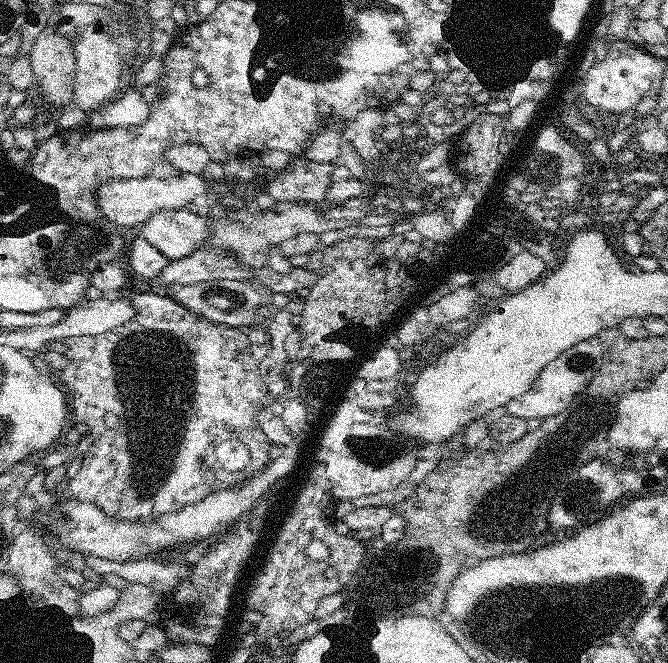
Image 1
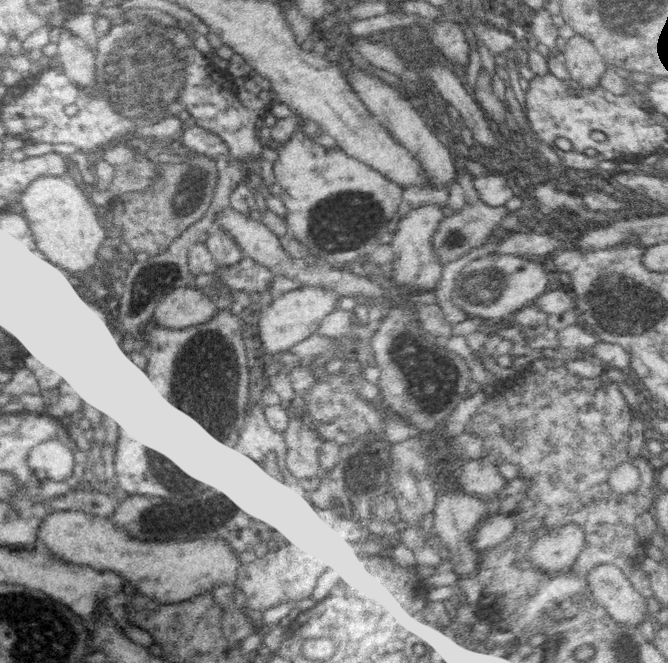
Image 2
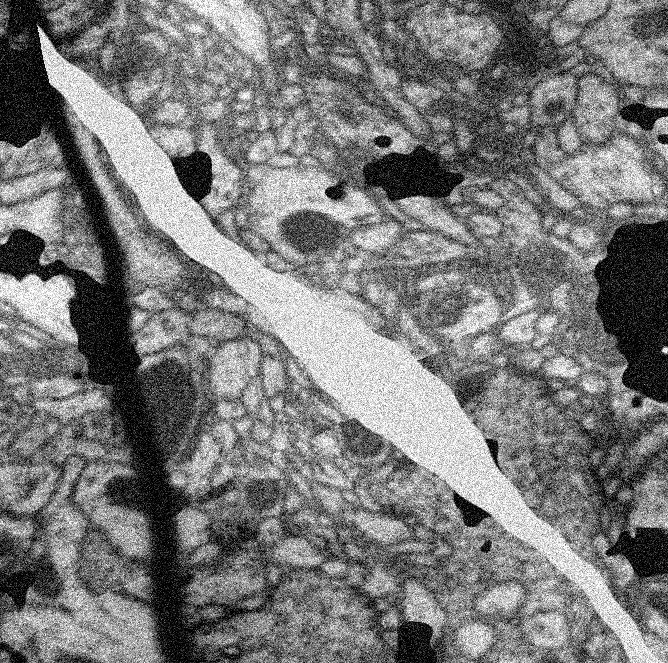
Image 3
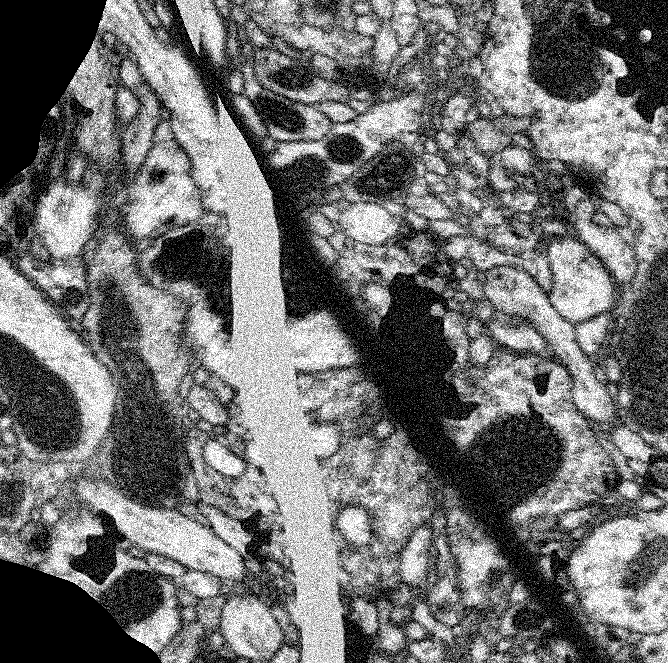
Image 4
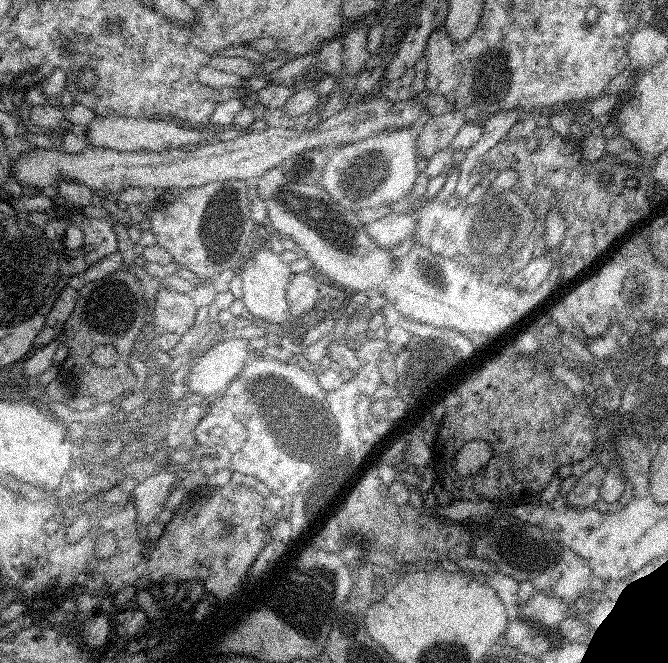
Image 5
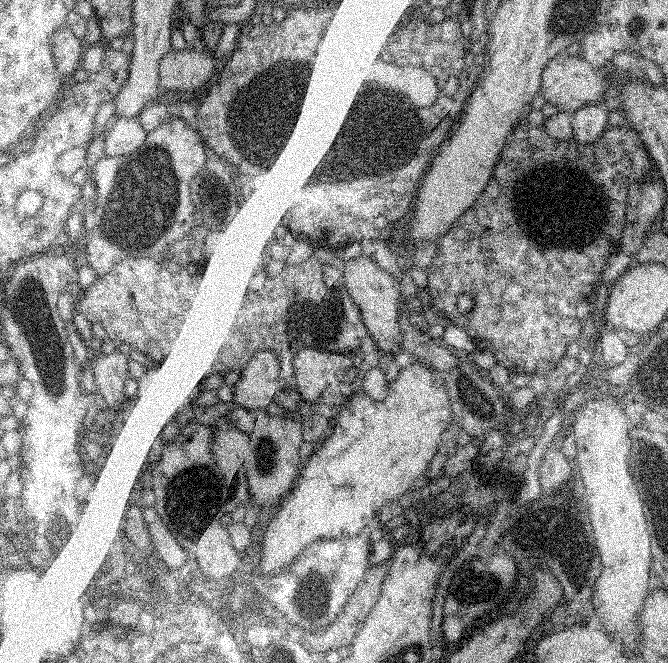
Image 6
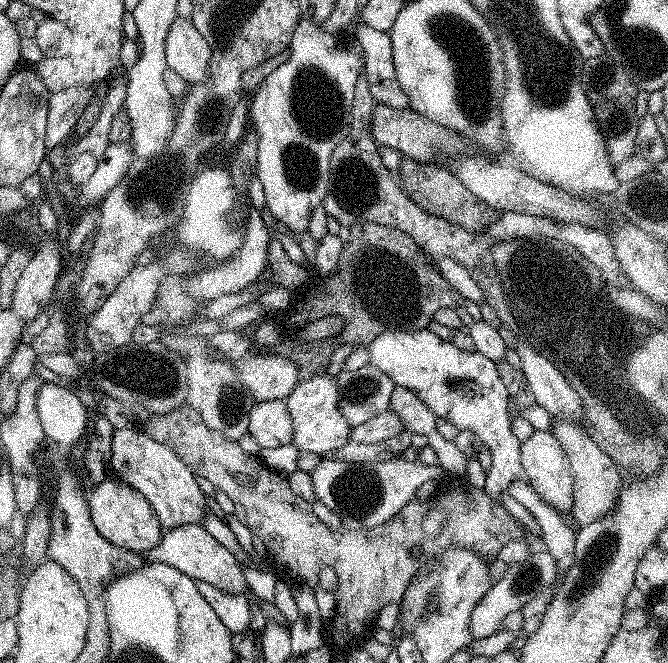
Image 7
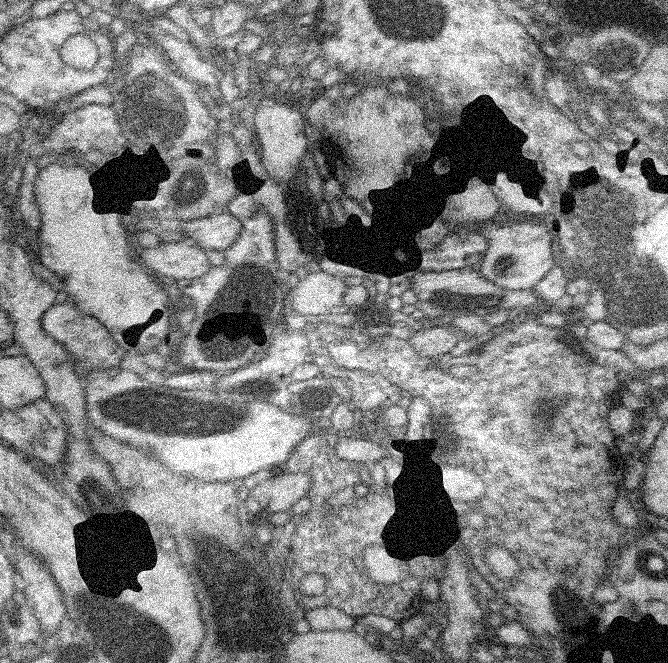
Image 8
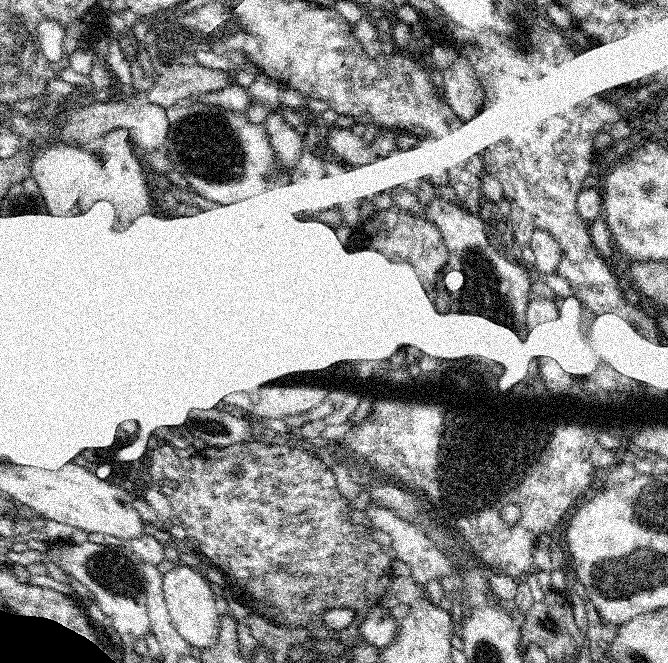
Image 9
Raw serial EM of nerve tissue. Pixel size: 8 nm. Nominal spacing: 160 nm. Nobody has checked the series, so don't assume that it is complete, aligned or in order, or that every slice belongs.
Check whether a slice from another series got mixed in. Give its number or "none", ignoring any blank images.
7

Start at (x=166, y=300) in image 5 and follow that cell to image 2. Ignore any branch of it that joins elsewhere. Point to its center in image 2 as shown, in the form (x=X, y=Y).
(x=225, y=250)

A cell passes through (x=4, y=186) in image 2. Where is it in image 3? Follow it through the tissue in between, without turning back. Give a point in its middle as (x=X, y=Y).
(x=41, y=216)

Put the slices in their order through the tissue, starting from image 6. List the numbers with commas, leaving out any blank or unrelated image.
6, 9, 1, 4, 8, 3, 2, 5

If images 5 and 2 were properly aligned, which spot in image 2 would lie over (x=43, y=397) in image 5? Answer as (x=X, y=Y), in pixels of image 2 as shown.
(x=101, y=195)

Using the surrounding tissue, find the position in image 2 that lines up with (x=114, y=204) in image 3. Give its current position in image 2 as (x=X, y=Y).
(x=169, y=153)

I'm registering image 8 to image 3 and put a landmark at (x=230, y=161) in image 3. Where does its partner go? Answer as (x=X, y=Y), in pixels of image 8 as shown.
(x=290, y=93)

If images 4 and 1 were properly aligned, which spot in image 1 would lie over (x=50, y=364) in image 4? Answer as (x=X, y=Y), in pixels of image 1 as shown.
(x=555, y=588)

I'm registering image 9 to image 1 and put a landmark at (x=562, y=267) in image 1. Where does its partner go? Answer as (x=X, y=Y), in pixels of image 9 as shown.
(x=102, y=128)

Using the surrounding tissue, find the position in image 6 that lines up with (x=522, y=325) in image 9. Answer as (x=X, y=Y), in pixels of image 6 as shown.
(x=142, y=162)

